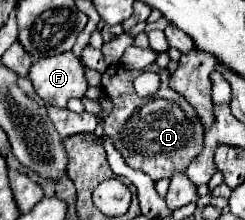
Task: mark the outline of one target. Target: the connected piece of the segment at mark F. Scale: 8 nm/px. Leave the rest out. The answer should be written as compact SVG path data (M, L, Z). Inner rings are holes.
M72 51L38 59L28 73L36 93L46 101L46 105L66 107L70 97L84 97L88 89L86 67L80 57Z

